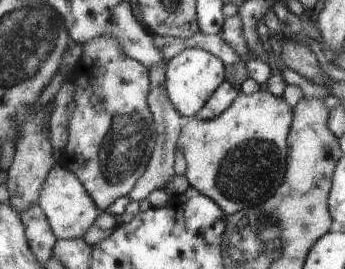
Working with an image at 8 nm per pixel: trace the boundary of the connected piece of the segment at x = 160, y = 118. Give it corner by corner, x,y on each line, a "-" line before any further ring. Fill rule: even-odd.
166,62
159,64
157,68
148,69
147,72
149,72
150,80
147,106
151,111
151,116
153,116
157,138
155,138
155,146
153,146
151,158
149,158
145,172
141,174
139,180
133,186
133,190
127,196
130,202
141,202
141,200
145,200
153,190
157,190
158,188
164,189
165,184
173,178
175,174
173,164
175,163
176,138
179,132
181,132
183,125
183,117
177,112
166,92

